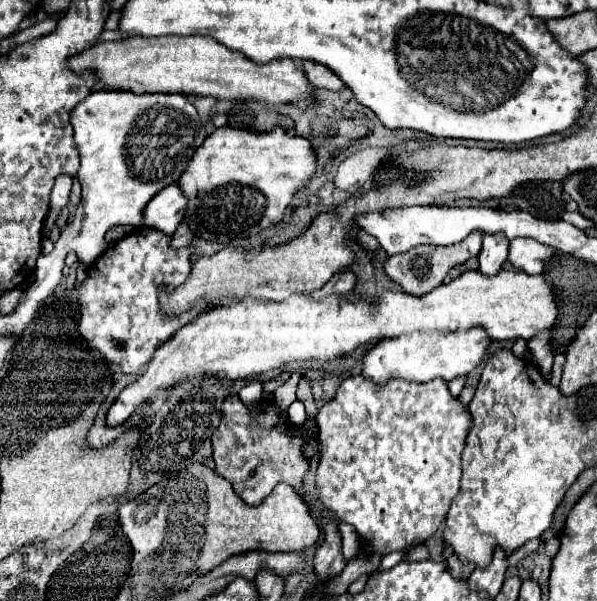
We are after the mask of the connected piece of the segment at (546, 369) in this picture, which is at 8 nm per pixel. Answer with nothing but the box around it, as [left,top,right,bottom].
[529,332,553,376]

